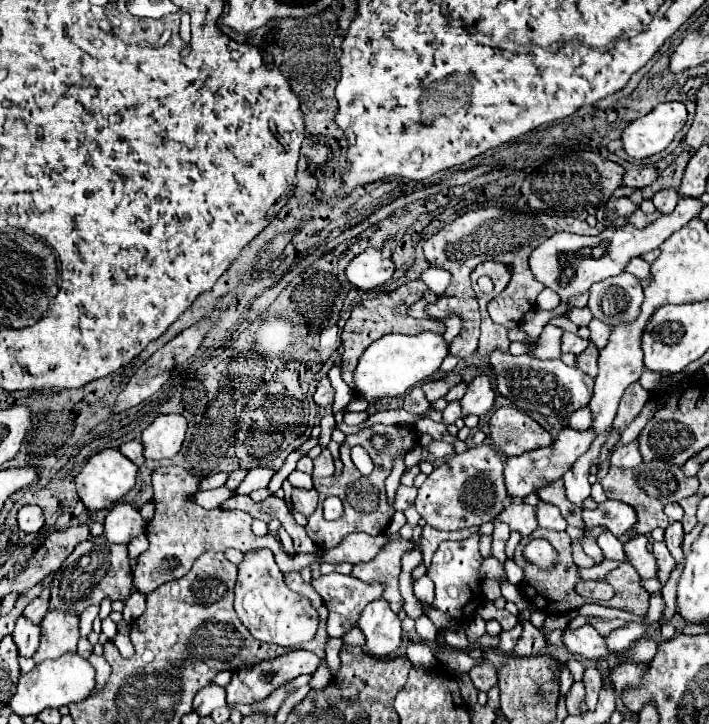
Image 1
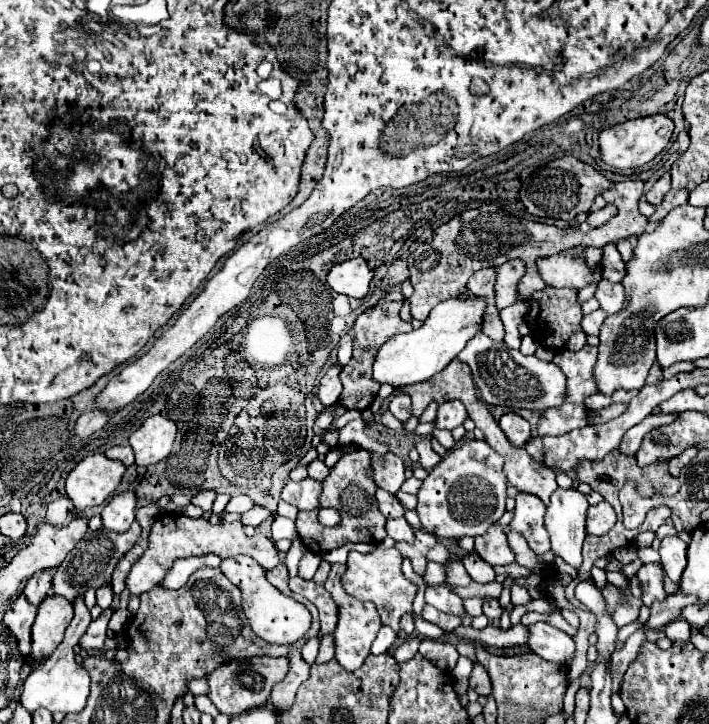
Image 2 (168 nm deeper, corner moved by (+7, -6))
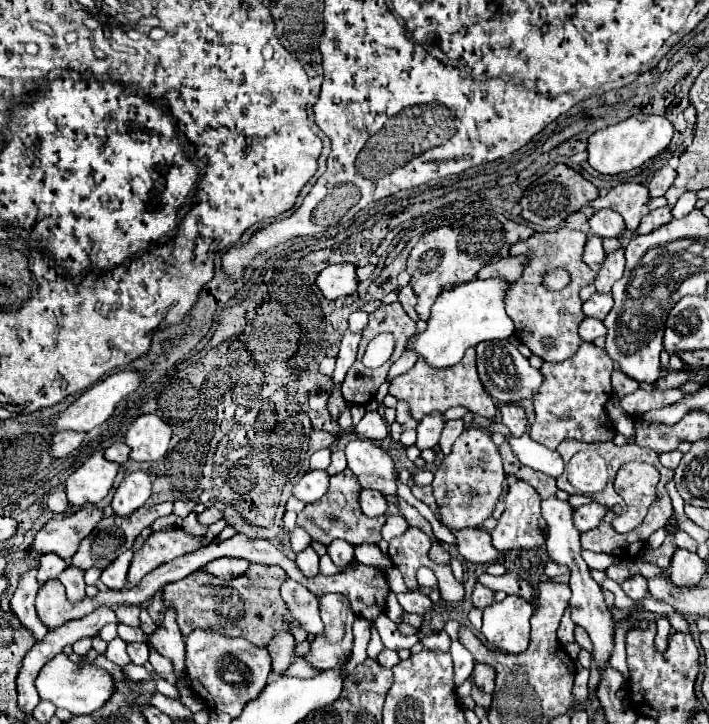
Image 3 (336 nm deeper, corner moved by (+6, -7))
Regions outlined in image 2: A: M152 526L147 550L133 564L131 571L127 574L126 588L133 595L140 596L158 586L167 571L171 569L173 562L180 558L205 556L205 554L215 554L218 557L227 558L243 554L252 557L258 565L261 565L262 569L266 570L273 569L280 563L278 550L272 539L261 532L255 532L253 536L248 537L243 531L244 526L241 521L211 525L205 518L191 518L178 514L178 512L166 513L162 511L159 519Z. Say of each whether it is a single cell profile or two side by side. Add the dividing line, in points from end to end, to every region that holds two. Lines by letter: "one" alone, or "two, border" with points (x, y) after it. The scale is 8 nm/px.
A: one

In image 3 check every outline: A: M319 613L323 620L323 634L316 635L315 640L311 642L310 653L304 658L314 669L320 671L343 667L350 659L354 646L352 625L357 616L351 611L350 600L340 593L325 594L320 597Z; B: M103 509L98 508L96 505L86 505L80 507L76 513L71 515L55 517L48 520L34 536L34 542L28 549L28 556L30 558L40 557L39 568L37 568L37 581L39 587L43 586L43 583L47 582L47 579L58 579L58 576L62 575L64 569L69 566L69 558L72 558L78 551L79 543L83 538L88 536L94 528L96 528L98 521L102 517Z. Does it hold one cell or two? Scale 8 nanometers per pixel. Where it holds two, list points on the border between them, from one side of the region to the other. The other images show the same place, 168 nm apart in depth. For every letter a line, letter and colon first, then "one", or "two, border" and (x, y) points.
A: one
B: two, border (39, 556), (44, 553), (55, 553), (67, 562)

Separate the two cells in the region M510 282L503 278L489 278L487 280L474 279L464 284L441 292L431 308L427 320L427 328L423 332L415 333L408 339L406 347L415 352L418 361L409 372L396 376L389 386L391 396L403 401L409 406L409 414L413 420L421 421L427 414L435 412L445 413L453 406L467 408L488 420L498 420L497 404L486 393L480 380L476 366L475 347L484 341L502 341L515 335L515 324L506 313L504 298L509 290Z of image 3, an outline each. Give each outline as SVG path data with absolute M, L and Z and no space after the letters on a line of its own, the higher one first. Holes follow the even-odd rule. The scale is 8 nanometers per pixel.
M503 278L474 279L441 292L431 308L427 328L408 339L406 347L430 368L445 369L458 364L466 350L484 341L502 341L515 335L515 324L506 313L504 298L510 282Z
M475 347L466 350L464 357L458 364L445 369L430 368L426 361L419 359L409 372L396 376L389 386L391 396L403 401L409 406L409 414L413 420L421 421L427 414L435 412L445 413L453 406L467 408L488 420L498 420L497 404L486 393L480 380L476 366Z

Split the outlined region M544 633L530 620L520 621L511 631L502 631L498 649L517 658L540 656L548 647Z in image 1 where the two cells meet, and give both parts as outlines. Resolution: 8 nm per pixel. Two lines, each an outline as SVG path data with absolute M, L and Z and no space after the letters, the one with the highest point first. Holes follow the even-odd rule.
M530 620L521 621L521 625L523 625L523 631L513 649L512 655L517 658L542 655L549 643L544 633L530 623Z
M521 621L517 623L516 626L511 631L502 631L500 633L500 640L498 643L498 649L503 651L504 654L513 654L513 649L520 639L520 635L523 631L523 625L521 625Z

